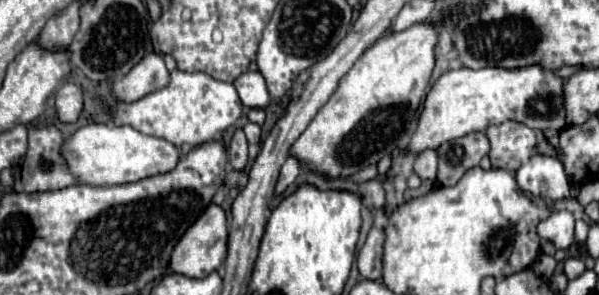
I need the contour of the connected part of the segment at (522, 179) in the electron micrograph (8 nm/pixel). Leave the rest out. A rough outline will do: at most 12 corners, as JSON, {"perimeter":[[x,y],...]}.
{"perimeter":[[533,155],[517,173],[519,187],[535,197],[569,197],[563,163]]}

